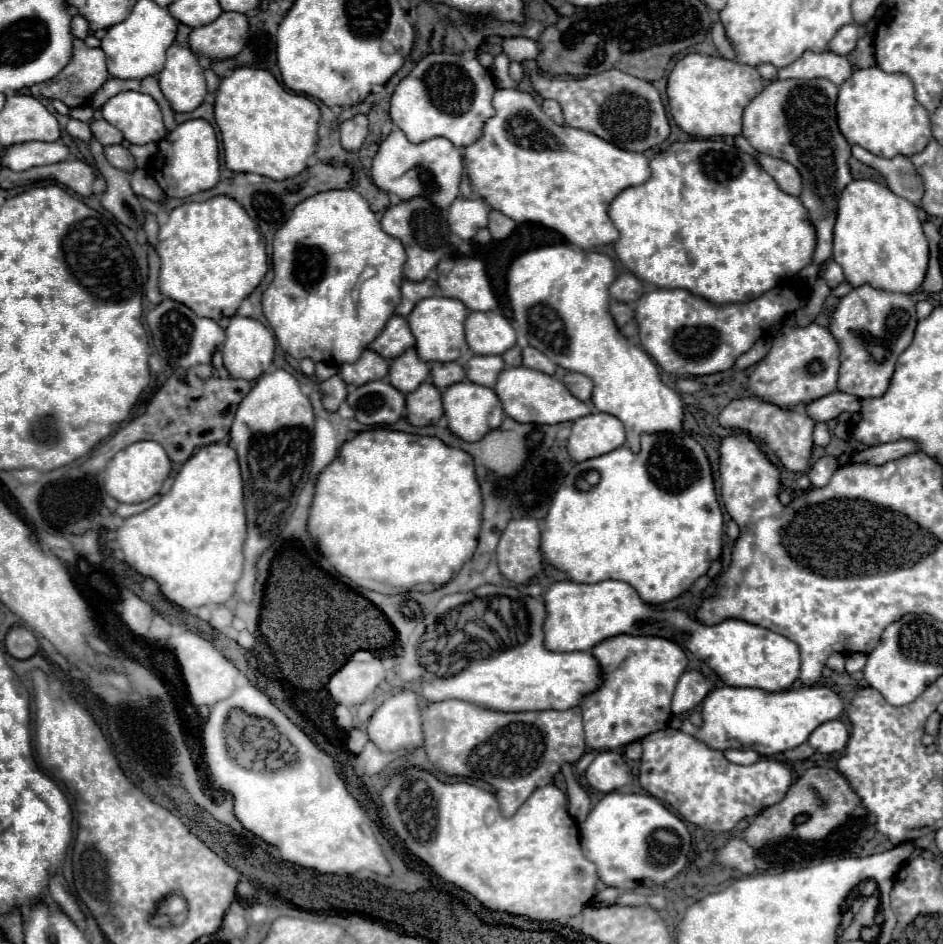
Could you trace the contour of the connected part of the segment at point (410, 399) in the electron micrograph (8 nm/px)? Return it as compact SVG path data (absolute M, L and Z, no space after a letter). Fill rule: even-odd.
M423 382L417 390L407 394L407 420L413 426L435 424L441 416L441 392L431 382Z

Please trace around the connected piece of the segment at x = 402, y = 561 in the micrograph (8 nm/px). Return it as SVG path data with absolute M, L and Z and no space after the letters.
M375 428L375 430L365 430L359 432L353 440L347 440L341 446L341 456L335 458L317 478L315 486L315 498L309 510L309 532L313 532L313 540L317 540L317 546L321 552L329 558L329 562L335 566L335 570L349 580L353 580L361 588L369 588L381 594L401 594L409 592L411 588L421 588L421 586L431 586L433 590L447 584L455 572L461 570L461 566L473 556L475 546L477 546L477 536L481 528L481 510L483 510L483 498L481 490L475 478L475 466L473 466L473 456L447 446L435 436L417 436L417 434L407 434L407 432L395 432L395 430L385 430L385 428Z

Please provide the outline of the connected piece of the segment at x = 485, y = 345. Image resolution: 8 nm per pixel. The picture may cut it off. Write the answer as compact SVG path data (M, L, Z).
M471 312L465 320L467 344L475 354L505 354L515 346L517 334L501 312Z

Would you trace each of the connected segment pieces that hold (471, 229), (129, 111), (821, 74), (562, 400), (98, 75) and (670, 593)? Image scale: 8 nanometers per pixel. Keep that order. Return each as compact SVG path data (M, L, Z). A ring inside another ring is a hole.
M457 198L447 212L451 232L463 240L473 240L477 230L487 226L489 206L483 198Z
M119 92L117 96L109 98L103 108L101 108L103 118L119 128L131 144L149 144L149 142L159 142L165 136L165 126L163 126L163 114L159 104L151 98L145 96L143 92Z
M805 52L799 60L779 70L779 80L787 78L827 78L833 84L843 84L851 76L851 64L835 52Z
M519 366L519 368L505 368L495 384L497 396L501 396L501 404L505 408L505 414L511 416L517 422L533 422L533 424L561 424L561 422L573 422L581 416L591 414L589 402L583 402L575 398L561 380Z
M75 40L71 62L55 78L41 82L41 84L35 84L29 90L35 98L41 96L47 100L61 100L69 108L77 108L77 106L89 106L91 96L105 84L107 78L109 78L109 74L105 68L105 52L101 48L89 48L83 40Z
M661 432L661 434L641 434L641 450L633 452L629 446L621 446L605 456L597 456L593 460L585 460L579 462L571 468L571 472L565 476L561 488L557 490L557 494L553 496L553 504L549 508L549 514L545 518L545 526L543 526L543 536L541 536L541 550L545 554L545 560L555 566L557 570L563 570L573 582L601 582L601 580L621 580L631 584L641 600L645 600L647 604L663 604L669 602L673 598L677 598L679 594L683 594L685 590L689 590L689 586L703 574L707 574L711 562L719 560L723 554L723 512L719 508L717 502L717 494L715 494L715 482L713 482L713 472L711 472L711 464L709 458L703 450L703 446L691 438L689 434L671 434L671 432Z

